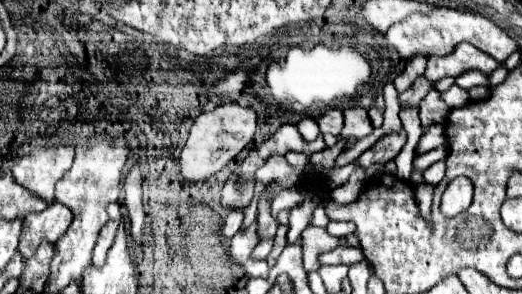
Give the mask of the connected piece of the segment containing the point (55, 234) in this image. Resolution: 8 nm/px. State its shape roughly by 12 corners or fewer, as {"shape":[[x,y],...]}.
{"shape":[[52,203],[22,223],[22,255],[46,239],[56,243],[72,223],[72,211]]}

